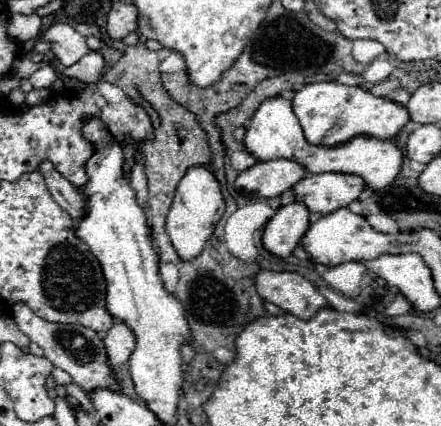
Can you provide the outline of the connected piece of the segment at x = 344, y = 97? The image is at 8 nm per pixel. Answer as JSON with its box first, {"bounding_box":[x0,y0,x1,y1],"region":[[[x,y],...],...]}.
{"bounding_box":[292,82,410,146],"region":[[[336,82],[308,84],[292,98],[294,114],[298,116],[304,136],[314,146],[340,146],[356,136],[370,136],[380,140],[394,138],[410,120],[408,110],[388,98],[372,96],[360,86],[344,86]]]}

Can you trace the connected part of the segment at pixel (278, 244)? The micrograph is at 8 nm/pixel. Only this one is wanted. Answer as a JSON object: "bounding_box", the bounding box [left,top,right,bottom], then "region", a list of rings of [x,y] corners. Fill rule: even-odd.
{"bounding_box":[262,202,308,258],"region":[[[292,202],[278,208],[276,216],[264,226],[262,244],[270,254],[286,258],[298,246],[308,226],[308,210],[304,210],[300,202]]]}

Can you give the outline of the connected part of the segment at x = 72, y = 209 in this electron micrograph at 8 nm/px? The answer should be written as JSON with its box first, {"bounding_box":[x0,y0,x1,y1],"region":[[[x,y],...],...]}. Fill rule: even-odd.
{"bounding_box":[38,160,84,220],"region":[[[42,160],[38,164],[38,172],[44,176],[46,186],[50,190],[50,194],[54,196],[54,200],[76,220],[80,218],[80,214],[84,214],[84,198],[80,194],[80,190],[76,190],[76,186],[72,186],[72,182],[68,182],[50,160]]]}

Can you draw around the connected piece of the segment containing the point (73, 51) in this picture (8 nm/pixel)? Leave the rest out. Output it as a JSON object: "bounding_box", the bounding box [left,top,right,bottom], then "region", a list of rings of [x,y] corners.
{"bounding_box":[36,24,88,66],"region":[[[52,24],[48,30],[40,32],[36,36],[36,40],[40,42],[48,42],[50,50],[54,52],[54,56],[64,64],[64,66],[72,66],[76,64],[84,54],[88,54],[88,46],[86,46],[86,38],[80,36],[74,26],[70,24]]]}

